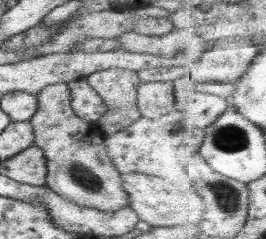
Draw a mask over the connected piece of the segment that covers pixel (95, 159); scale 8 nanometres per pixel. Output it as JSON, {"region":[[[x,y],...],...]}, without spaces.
{"region":[[[67,83],[46,85],[37,94],[37,109],[30,118],[34,145],[42,149],[47,160],[47,190],[60,194],[66,202],[96,210],[114,212],[129,206],[130,199],[118,170],[104,145],[104,134],[95,125],[84,122],[70,106],[70,87]]]}

